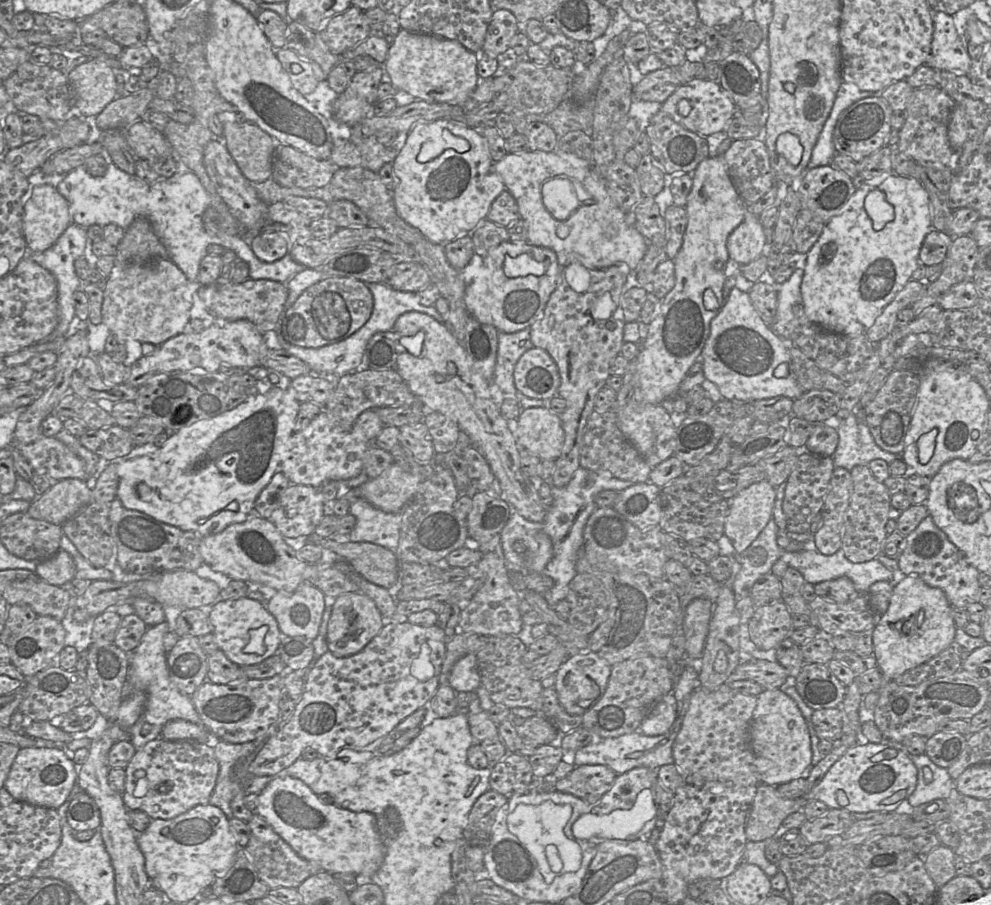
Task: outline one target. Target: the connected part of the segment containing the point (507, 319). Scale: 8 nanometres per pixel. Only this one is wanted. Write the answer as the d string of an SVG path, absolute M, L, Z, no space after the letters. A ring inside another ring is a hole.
M505 241L489 249L473 281L467 285L467 312L498 331L515 333L529 329L543 314L551 294L561 283L561 267L554 254L528 242Z

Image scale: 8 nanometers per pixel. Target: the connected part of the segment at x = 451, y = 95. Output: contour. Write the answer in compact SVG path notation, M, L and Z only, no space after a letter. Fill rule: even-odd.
M401 28L390 43L388 57L381 66L398 91L429 103L456 104L465 100L478 86L478 60L479 53L469 51L456 40L413 33Z

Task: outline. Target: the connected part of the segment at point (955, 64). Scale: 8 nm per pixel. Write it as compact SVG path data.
M942 9L933 10L933 23L934 23L934 32L930 48L930 54L928 54L928 58L924 65L927 65L937 70L952 72L955 75L968 75L973 60L971 59L968 52L967 24L966 24L966 37L962 37L957 31L954 17L948 15Z

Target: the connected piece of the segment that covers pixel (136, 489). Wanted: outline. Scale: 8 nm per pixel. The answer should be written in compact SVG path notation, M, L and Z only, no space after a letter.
M274 385L267 393L254 394L230 411L224 412L213 418L197 421L189 426L181 428L170 435L162 446L155 446L153 443L148 443L134 447L128 455L110 461L116 463L119 477L117 498L131 510L148 513L165 523L172 524L190 533L198 534L203 538L214 536L224 530L230 529L234 525L249 519L254 514L260 513L260 493L269 484L274 474L277 471L281 471L284 467L284 460L290 448L290 436L294 430L299 406L300 402L292 395L290 388L281 389Z

